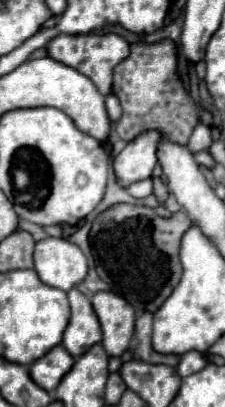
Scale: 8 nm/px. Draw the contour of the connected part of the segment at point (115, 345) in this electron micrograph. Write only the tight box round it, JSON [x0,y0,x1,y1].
[92,291,136,357]

